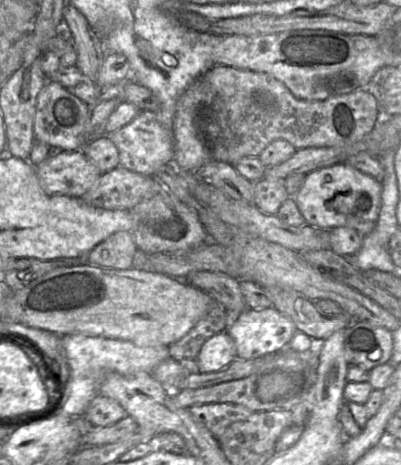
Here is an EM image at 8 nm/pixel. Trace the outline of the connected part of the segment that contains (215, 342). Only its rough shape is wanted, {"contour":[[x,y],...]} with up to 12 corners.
{"contour":[[227,332],[210,337],[198,355],[200,373],[237,359]]}

